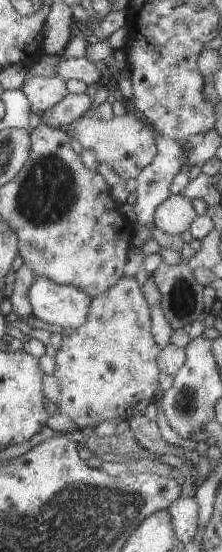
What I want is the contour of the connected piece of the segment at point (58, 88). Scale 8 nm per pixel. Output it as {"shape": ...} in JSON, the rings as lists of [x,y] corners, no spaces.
{"shape":[[[58,75],[55,76],[24,76],[21,90],[28,98],[29,106],[37,114],[51,110],[60,100],[64,100],[68,90]]]}

